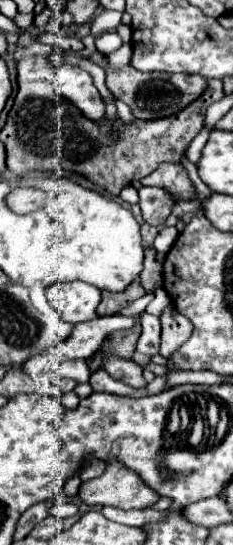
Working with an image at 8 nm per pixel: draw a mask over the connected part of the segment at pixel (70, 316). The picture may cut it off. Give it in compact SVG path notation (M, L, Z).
M83 281L55 283L45 289L49 305L67 321L81 323L97 317L97 305L101 301L101 291Z

